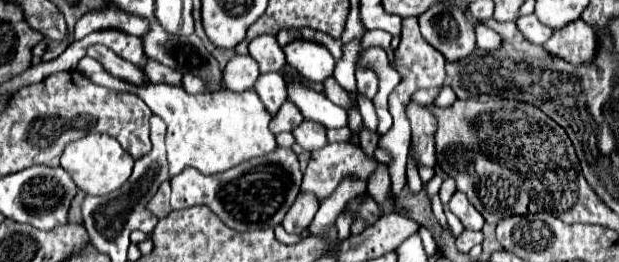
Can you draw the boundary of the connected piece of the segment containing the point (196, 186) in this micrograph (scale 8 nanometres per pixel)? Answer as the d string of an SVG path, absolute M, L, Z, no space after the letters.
M276 148L270 154L250 158L226 172L204 176L196 168L184 168L178 176L170 180L172 184L172 210L184 210L190 206L208 206L228 228L244 230L262 230L278 226L296 196L300 194L302 170L298 156L292 148Z

